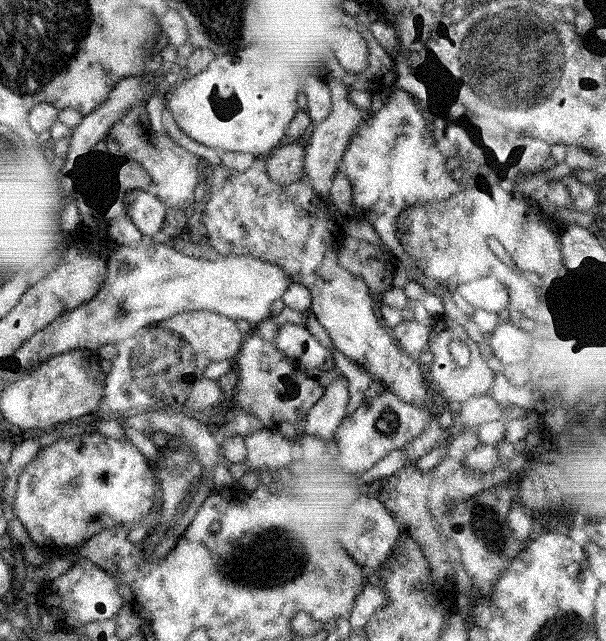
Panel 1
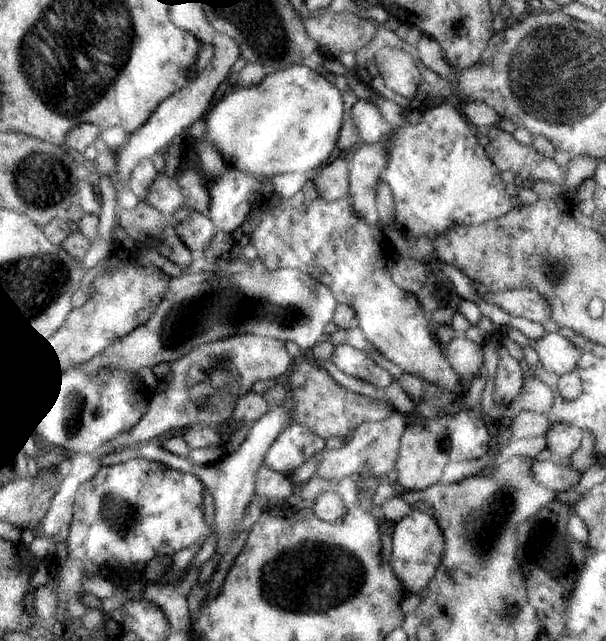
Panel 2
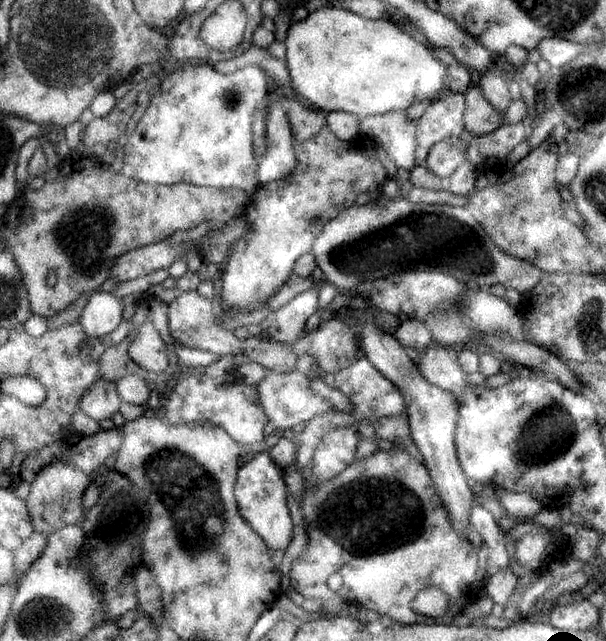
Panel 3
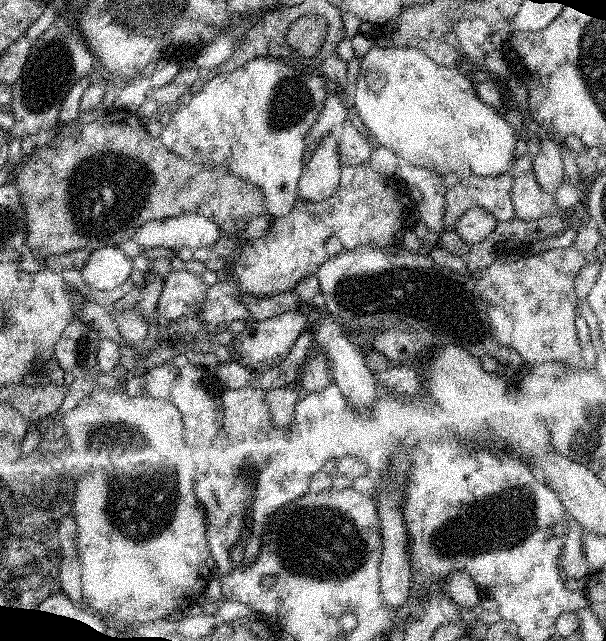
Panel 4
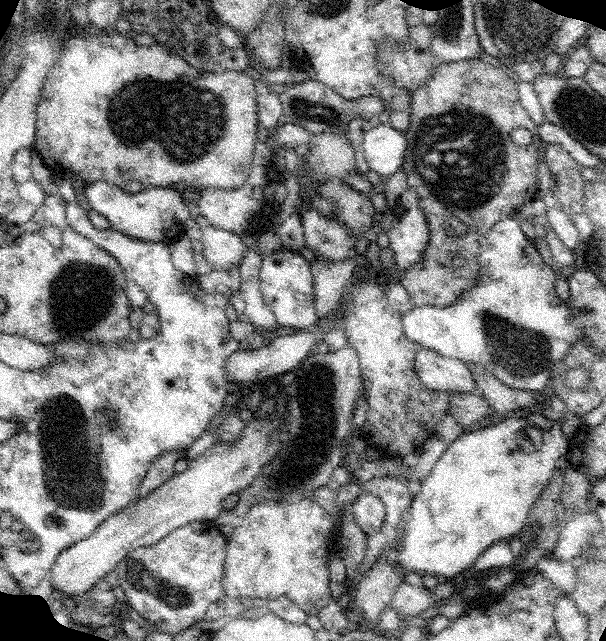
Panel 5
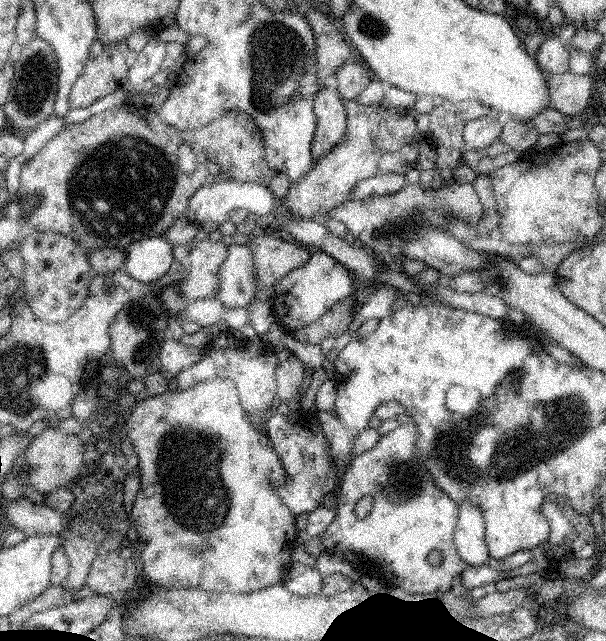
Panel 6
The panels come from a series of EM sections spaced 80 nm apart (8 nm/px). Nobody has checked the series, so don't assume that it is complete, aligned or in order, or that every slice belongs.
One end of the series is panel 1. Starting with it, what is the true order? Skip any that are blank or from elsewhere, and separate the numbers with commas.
1, 2, 3, 4, 5, 6

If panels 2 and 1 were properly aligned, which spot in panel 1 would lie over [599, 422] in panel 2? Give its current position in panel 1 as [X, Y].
[548, 408]

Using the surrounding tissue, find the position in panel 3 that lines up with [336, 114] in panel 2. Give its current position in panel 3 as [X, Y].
[291, 58]

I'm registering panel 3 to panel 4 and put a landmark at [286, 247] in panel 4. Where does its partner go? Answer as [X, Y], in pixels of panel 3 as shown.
[271, 236]

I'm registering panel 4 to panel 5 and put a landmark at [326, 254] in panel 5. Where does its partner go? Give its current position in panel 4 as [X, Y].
[226, 310]

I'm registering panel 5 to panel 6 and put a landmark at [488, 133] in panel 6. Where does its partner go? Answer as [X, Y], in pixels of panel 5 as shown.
[366, 516]

